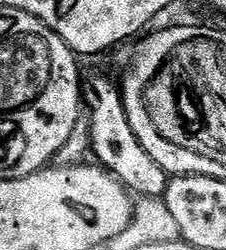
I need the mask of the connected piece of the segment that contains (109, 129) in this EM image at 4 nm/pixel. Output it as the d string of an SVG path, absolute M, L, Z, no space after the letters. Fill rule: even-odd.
M84 66L81 71L81 99L85 111L91 114L91 148L98 166L110 171L132 196L144 195L147 199L158 200L167 192L169 178L165 169L145 153L141 141L137 141L137 133L133 133L133 125L129 125L129 117L125 113L123 97L118 86L111 84L107 75L102 75L95 67Z

